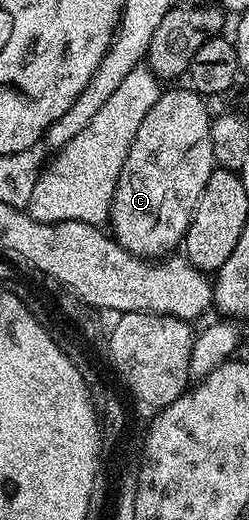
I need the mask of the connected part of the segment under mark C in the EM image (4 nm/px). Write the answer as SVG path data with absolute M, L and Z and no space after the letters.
M189 88L163 89L156 104L152 104L148 116L144 116L144 124L140 124L136 131L136 140L132 140L132 148L124 160L124 168L120 168L120 180L116 180L108 223L114 241L131 254L147 260L158 260L163 256L173 255L177 251L174 249L183 245L196 204L200 204L204 184L208 184L208 176L212 176L216 168L210 139L212 110L206 107L206 102L203 95Z

